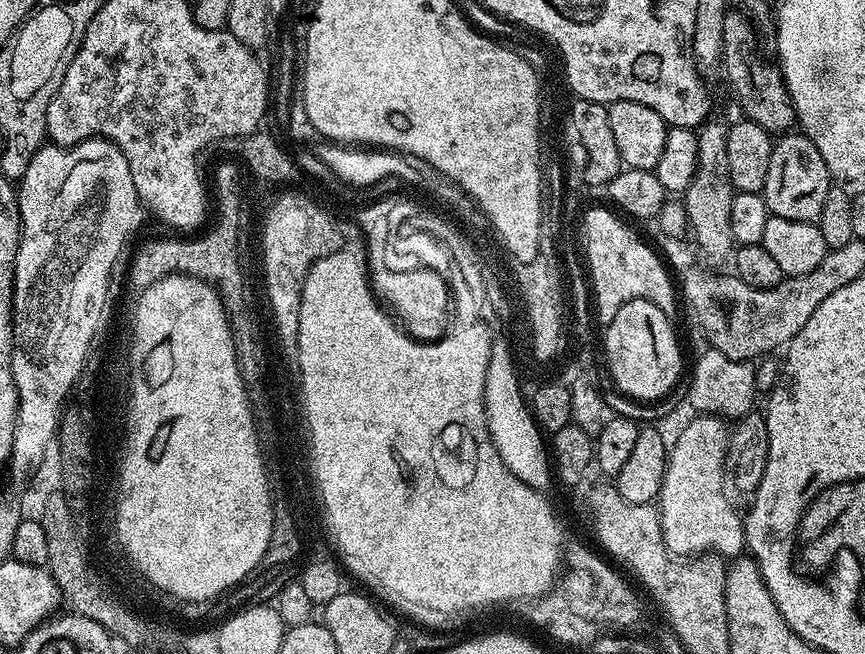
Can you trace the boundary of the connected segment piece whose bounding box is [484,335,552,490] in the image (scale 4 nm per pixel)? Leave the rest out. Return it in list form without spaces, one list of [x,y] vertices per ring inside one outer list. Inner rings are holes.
[[[497,335],[491,344],[490,362],[487,364],[486,386],[484,387],[484,412],[491,440],[498,450],[499,457],[519,481],[537,490],[547,489],[552,480],[550,456],[539,425],[532,417],[527,399],[523,398],[514,370],[514,362],[507,340]]]

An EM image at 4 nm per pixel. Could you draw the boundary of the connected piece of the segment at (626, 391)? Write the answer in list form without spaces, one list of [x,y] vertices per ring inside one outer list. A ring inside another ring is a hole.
[[[631,300],[614,314],[602,332],[602,360],[608,363],[608,372],[616,383],[613,384],[615,391],[634,400],[661,400],[677,387],[680,371],[684,368],[684,356],[680,353],[680,340],[672,329],[672,319],[669,313],[658,310],[658,306],[649,300]]]

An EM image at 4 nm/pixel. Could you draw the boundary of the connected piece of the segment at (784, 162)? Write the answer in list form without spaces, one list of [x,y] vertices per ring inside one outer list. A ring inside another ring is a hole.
[[[800,130],[781,135],[772,145],[770,170],[766,174],[763,190],[769,213],[778,218],[790,218],[794,222],[816,222],[822,214],[822,202],[830,187],[830,175],[826,163],[814,142]]]

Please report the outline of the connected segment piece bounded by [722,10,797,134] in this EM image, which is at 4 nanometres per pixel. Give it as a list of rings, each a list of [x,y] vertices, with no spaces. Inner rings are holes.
[[[729,10],[726,22],[722,25],[722,72],[728,75],[732,88],[736,91],[736,100],[747,119],[758,122],[766,131],[784,134],[797,123],[795,106],[792,105],[781,69],[774,63],[756,64],[752,55],[756,52],[756,36],[748,25],[749,17],[740,10]],[[748,68],[748,73],[744,73]],[[792,124],[792,125],[791,125]]]

